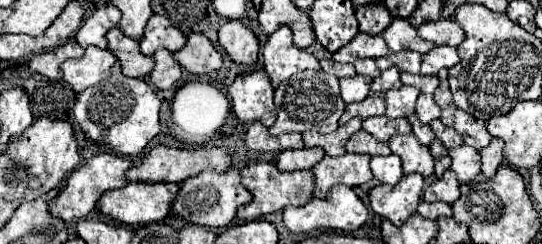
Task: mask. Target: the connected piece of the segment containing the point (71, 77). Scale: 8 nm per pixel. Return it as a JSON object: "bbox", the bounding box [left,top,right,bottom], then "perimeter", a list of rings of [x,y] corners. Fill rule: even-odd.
{"bbox":[60,46,116,94],"perimeter":[[[90,46],[90,48],[86,48],[82,58],[66,60],[60,66],[60,70],[62,70],[64,82],[68,82],[72,86],[72,90],[76,94],[80,94],[82,90],[106,80],[110,76],[110,68],[114,66],[114,62],[116,62],[116,58],[112,56],[112,52]]]}

